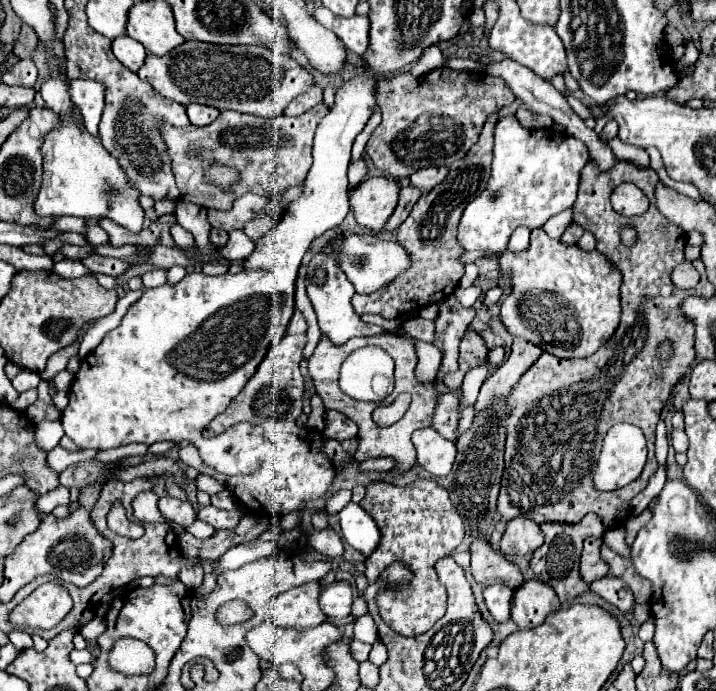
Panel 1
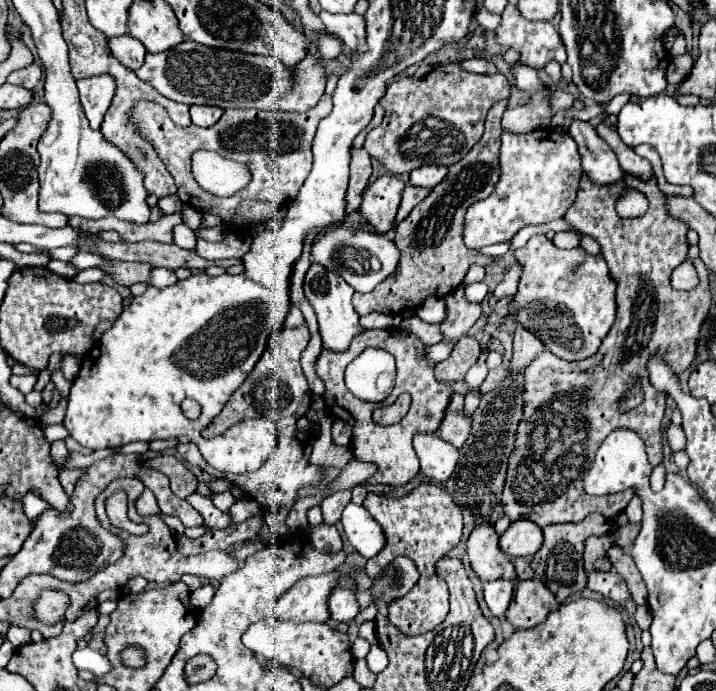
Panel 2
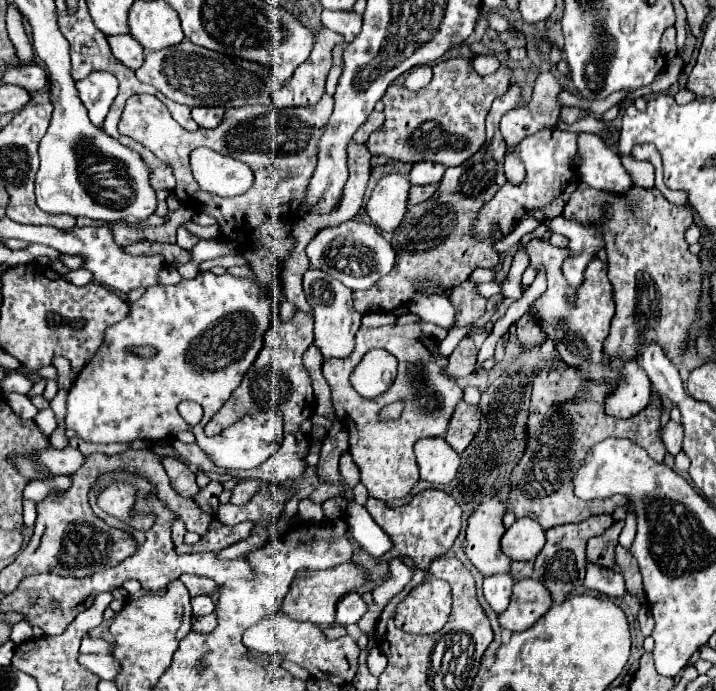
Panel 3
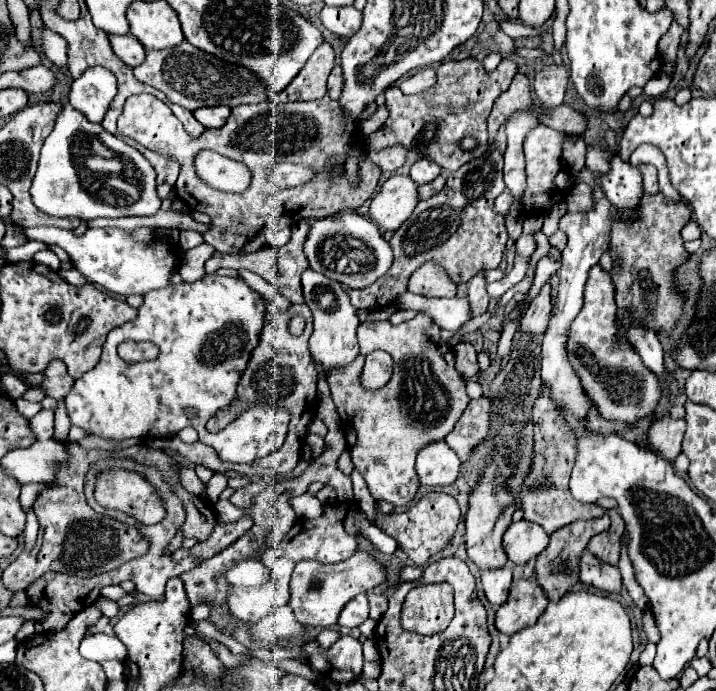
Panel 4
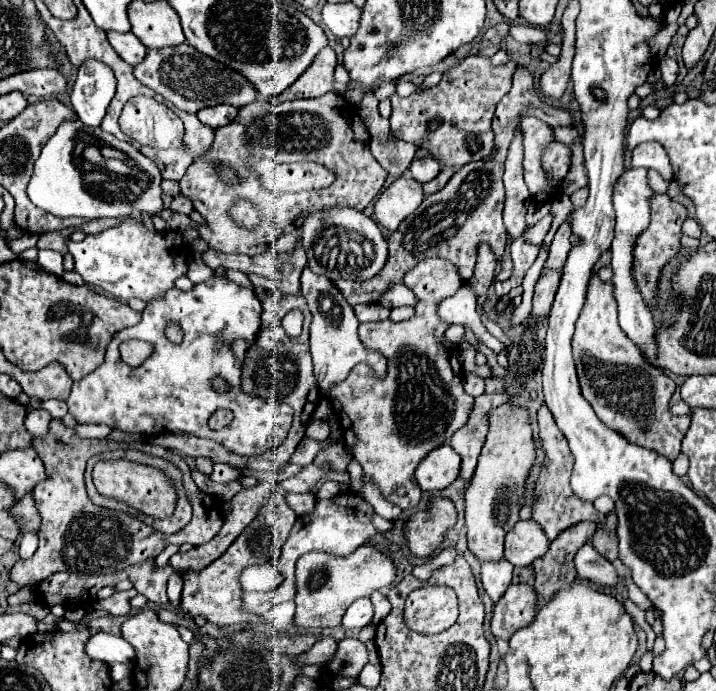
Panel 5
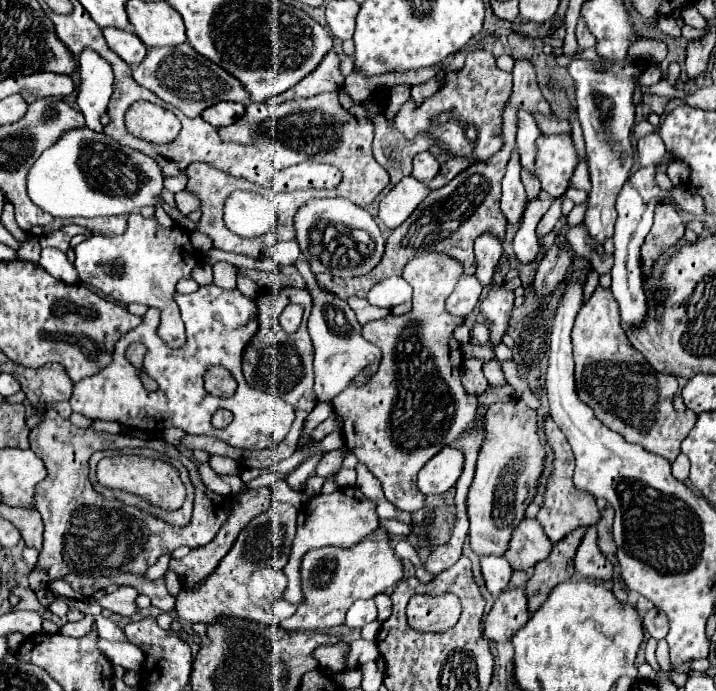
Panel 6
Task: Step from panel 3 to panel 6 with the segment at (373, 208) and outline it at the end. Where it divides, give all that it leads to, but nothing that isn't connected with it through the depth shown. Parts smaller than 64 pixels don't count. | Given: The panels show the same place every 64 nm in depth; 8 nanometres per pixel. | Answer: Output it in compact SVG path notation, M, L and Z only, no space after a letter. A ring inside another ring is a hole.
M412 176L402 178L380 202L378 218L390 228L398 228L414 210L416 206L428 196L428 188L424 182L414 180Z

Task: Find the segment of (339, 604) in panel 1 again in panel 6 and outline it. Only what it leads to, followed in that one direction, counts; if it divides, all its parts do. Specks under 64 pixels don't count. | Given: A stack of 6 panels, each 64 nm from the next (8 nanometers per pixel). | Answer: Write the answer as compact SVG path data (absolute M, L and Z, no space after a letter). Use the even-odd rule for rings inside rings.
M356 600L356 604L352 604L352 608L346 614L346 626L348 628L362 628L368 622L376 620L376 604L374 600Z

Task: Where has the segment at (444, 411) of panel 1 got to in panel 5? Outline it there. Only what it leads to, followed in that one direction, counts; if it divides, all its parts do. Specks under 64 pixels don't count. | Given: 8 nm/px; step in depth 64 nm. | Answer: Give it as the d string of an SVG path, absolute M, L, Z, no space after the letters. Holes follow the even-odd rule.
M498 392L478 396L474 400L468 422L462 428L458 428L458 432L448 440L450 446L462 456L460 476L464 480L470 480L474 474L476 460L480 456L480 450L482 450L486 434L488 434L488 416L490 416L492 408L498 408L502 402L506 402L506 396L502 396Z

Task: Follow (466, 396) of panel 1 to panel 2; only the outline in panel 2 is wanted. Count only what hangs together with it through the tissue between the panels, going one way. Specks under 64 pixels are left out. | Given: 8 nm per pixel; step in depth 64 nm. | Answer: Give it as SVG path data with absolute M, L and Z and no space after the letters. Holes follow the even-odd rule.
M484 350L482 352L482 356L480 356L480 360L466 372L466 376L464 376L464 382L466 382L466 386L470 388L470 390L478 390L480 386L482 386L482 382L484 382L484 378L486 378L486 374L488 374L488 368L486 368L486 352L488 350Z

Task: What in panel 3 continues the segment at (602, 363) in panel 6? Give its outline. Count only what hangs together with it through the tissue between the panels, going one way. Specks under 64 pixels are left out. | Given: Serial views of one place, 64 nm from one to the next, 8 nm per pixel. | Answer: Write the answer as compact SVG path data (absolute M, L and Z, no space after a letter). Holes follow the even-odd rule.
M542 238L530 240L524 248L530 258L530 266L536 272L544 270L546 280L548 280L546 292L542 296L538 296L530 306L530 310L536 308L536 312L540 312L540 324L544 324L544 334L552 336L556 352L564 362L580 364L580 366L584 366L584 364L594 366L594 374L588 374L588 378L590 380L604 378L606 372L600 366L602 342L608 336L608 328L610 328L610 322L614 316L614 292L612 292L612 284L606 276L606 272L608 272L606 264L600 258L596 258L596 260L592 260L592 264L588 264L588 268L584 270L584 284L580 284L580 290L576 290L576 304L572 304L572 308L568 308L568 298L564 296L564 292L568 292L568 280L564 280L564 274L560 272L564 260L568 258L568 250L556 248L548 240L542 240ZM634 364L626 366L628 368L626 384L616 388L616 392L612 396L608 396L608 400L606 400L606 412L610 416L630 418L636 412L640 412L642 408L646 408L646 404L650 400L652 386L650 386L646 372L642 368L632 368L632 366ZM670 422L666 424L662 430L662 440L664 440L664 446L666 450L676 456L680 450L682 450L682 438L684 438L684 430L682 430L682 424L676 424L676 422Z

